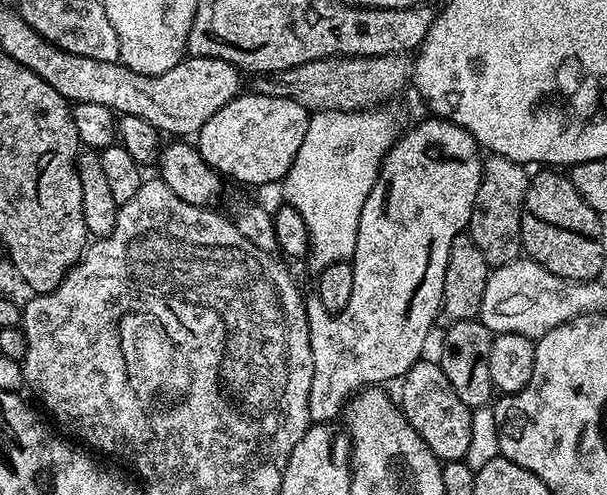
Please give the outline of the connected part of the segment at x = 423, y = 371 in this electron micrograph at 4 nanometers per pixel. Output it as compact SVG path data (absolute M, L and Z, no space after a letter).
M428 359L415 362L400 378L400 385L399 408L437 460L442 463L465 460L467 447L471 444L473 410L455 395L455 387L451 387L451 379L443 375L440 364Z

